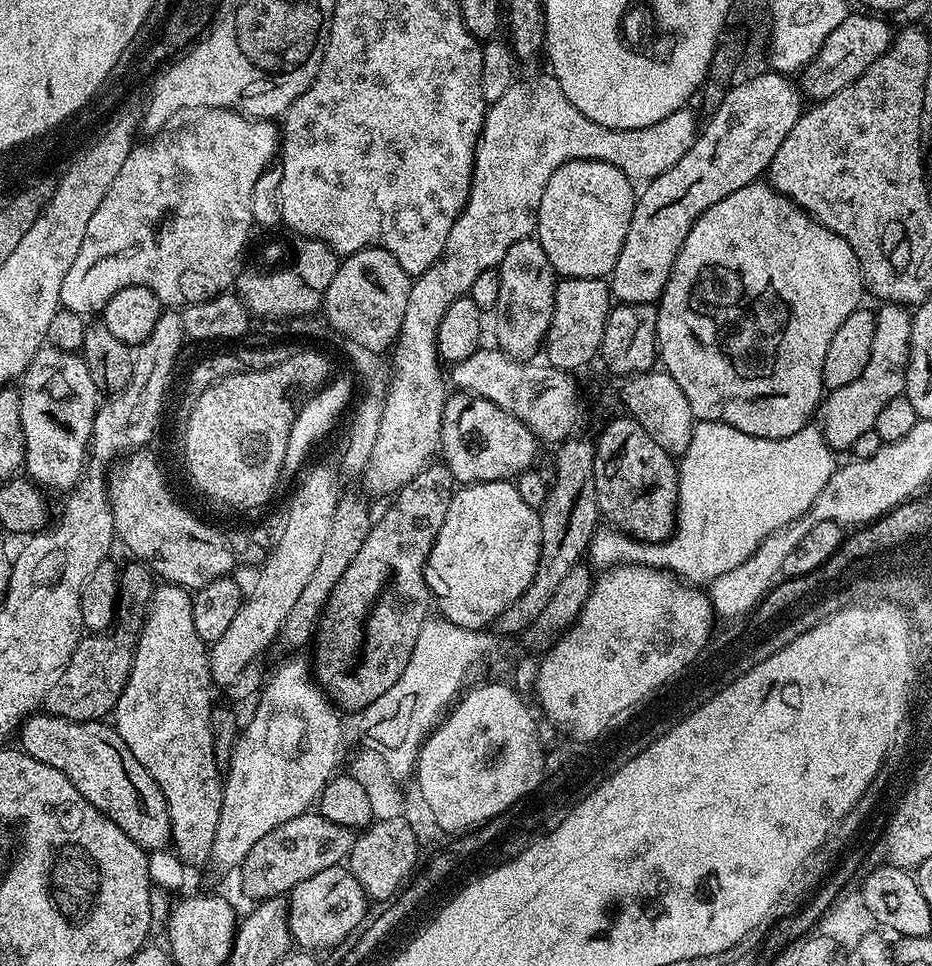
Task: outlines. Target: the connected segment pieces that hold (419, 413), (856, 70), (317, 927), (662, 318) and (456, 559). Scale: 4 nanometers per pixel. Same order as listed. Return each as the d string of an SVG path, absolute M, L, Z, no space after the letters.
M551 74L532 76L529 80L517 79L510 90L506 90L506 94L498 98L498 102L487 105L480 141L476 144L472 189L468 201L454 226L450 226L450 238L446 238L444 253L440 255L438 262L434 262L430 270L413 279L410 302L406 302L406 318L402 318L400 337L390 352L391 380L385 398L385 410L382 412L374 452L362 477L362 484L365 484L363 487L369 493L372 491L376 496L383 492L395 493L433 463L440 447L440 427L446 399L446 374L444 370L440 370L442 361L436 349L442 314L450 310L455 300L471 293L478 274L491 268L499 269L510 246L535 233L536 211L542 202L542 193L546 191L546 182L550 182L550 174L554 174L558 166L571 160L601 160L610 166L618 166L618 170L622 170L622 174L626 174L633 182L647 182L658 178L658 174L666 174L666 170L670 170L674 162L679 162L682 154L686 154L686 150L694 146L698 135L698 120L696 124L695 114L688 111L687 107L679 108L654 126L642 126L634 130L598 126L598 122L590 122L590 118L586 118L586 114L582 114L578 106L570 103L566 94L562 94L562 86L558 86L556 77Z
M849 14L842 22L842 26L838 26L826 38L826 42L820 47L820 53L804 65L798 76L798 84L803 95L807 99L809 96L809 101L828 100L834 94L838 94L838 90L852 84L877 58L886 54L886 50L892 44L894 28L884 21L887 19L879 15L864 15L868 16Z
M344 866L324 869L314 877L306 878L292 888L286 899L291 943L304 950L332 948L342 943L363 922L370 907L364 887Z
M757 182L742 186L742 190L734 190L726 198L722 198L722 202L718 202L714 206L710 206L700 217L694 222L694 226L690 230L690 234L686 234L682 250L678 254L678 258L674 262L674 270L670 274L670 278L664 287L664 293L660 295L657 307L657 332L656 332L656 350L658 353L659 363L662 365L663 371L668 372L669 376L678 382L678 386L682 388L686 399L690 402L690 410L693 411L697 421L717 420L723 424L734 426L734 430L742 430L742 434L750 434L758 438L770 438L771 440L781 440L782 438L790 438L792 432L797 432L803 428L809 427L813 423L812 415L817 415L818 409L822 404L822 397L825 395L824 379L822 378L822 362L826 362L826 350L830 346L830 342L834 338L834 333L838 331L838 326L842 326L842 322L846 322L846 318L850 318L850 314L854 314L854 310L861 307L860 300L866 296L866 285L864 282L864 273L860 270L860 259L854 254L854 250L850 246L850 242L846 242L846 238L842 238L838 234L834 234L826 226L822 226L813 216L809 216L803 208L799 208L793 200L786 198L782 193L777 192L771 184L767 182Z
M495 480L494 482L482 482L481 484L466 484L457 487L452 493L452 501L446 510L446 522L442 522L442 530L438 530L438 536L428 555L428 561L424 567L424 577L428 583L429 593L434 597L435 607L436 604L440 607L437 608L439 615L446 617L450 622L454 622L463 628L484 630L498 618L498 614L502 614L502 610L506 610L506 606L513 604L524 593L526 586L530 586L530 582L536 573L539 557L540 518L537 509L526 506L526 502L522 502L522 494L518 494L515 483L507 480Z

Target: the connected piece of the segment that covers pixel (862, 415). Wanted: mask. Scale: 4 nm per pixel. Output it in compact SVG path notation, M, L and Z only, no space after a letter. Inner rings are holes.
M884 302L879 306L881 308L875 309L874 346L870 346L870 362L866 362L866 370L862 370L862 374L858 374L858 378L854 378L850 386L831 389L822 404L822 431L833 450L852 449L856 439L875 429L882 406L886 406L890 398L904 395L904 372L908 368L912 312L902 304Z

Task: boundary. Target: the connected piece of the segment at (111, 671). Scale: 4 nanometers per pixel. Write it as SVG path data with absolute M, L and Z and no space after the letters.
M121 611L118 620L111 634L88 634L77 644L58 682L48 691L46 708L51 715L67 720L103 721L107 717L104 715L115 709L132 669L132 653L138 639L134 613Z

